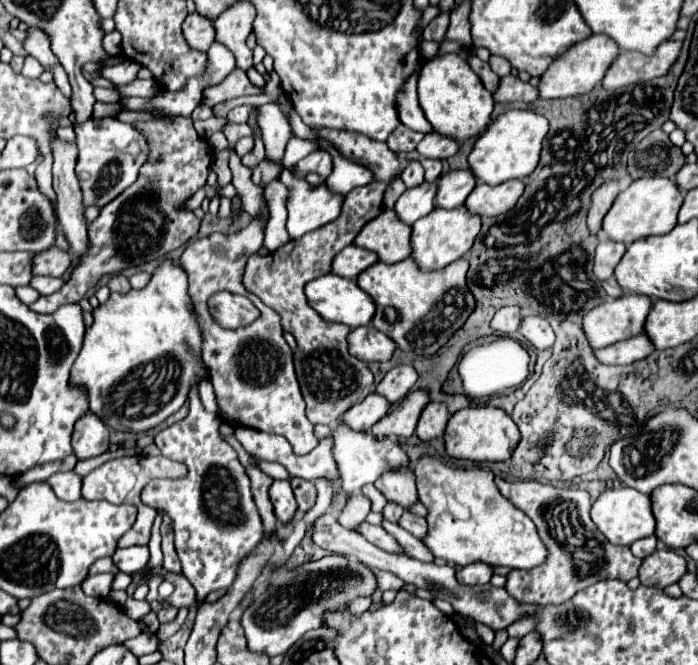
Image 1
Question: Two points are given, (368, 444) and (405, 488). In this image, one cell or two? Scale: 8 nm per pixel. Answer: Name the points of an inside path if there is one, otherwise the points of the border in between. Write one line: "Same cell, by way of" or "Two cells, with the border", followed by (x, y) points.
Two cells, with the border (374, 483), (375, 480), (379, 479), (379, 476), (383, 475), (383, 472), (388, 472), (400, 467), (411, 467)

